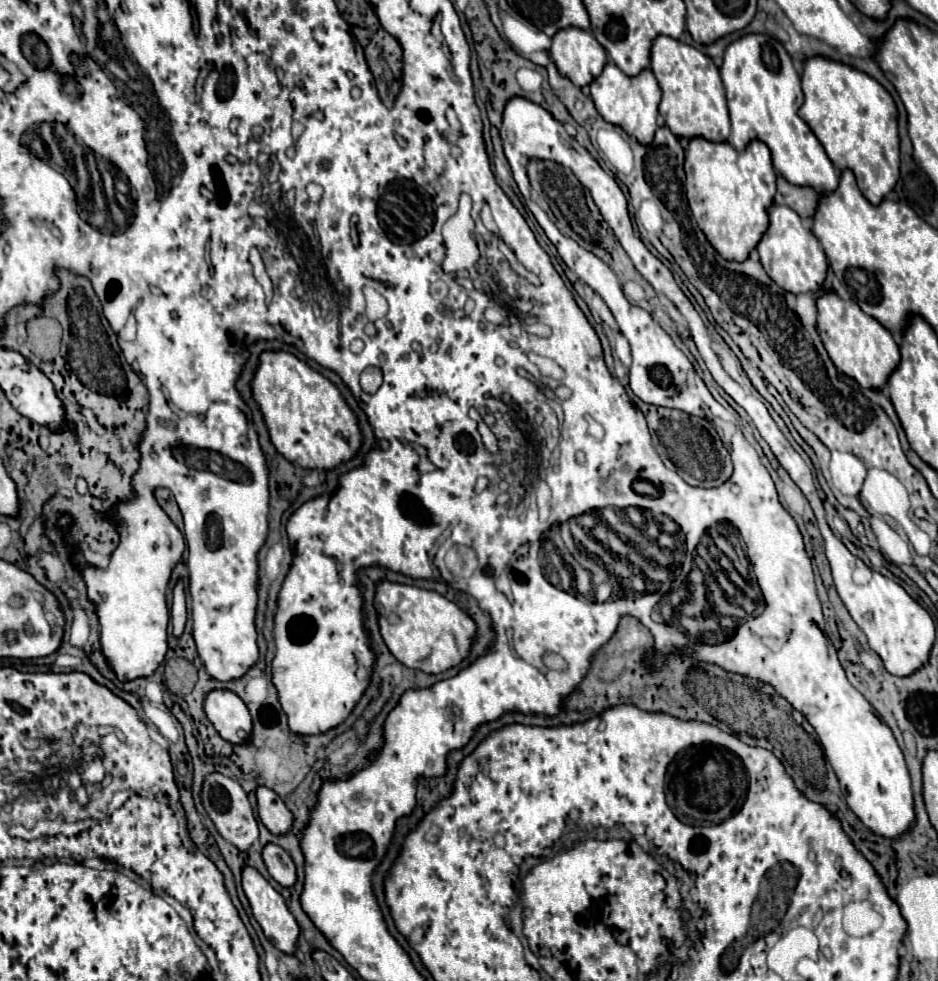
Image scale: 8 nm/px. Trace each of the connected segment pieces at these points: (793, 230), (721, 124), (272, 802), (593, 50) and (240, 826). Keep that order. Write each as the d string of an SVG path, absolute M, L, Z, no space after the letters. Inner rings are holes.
M774 204L770 208L770 228L762 236L756 250L760 254L762 266L766 268L766 274L780 288L786 288L786 292L816 292L826 280L828 262L818 238L812 234L812 230L806 228L806 224L802 224L802 218L788 206Z
M658 36L652 46L650 66L662 90L660 114L676 138L692 140L694 136L702 136L714 142L728 142L730 118L724 96L726 92L718 68L706 54L670 36Z
M258 786L256 800L258 800L258 816L272 834L284 834L290 830L292 814L274 790L266 786Z
M580 28L560 30L552 38L550 58L560 74L568 76L576 86L592 84L608 64L608 56L594 34Z
M212 772L206 776L206 780L202 782L202 806L206 810L206 814L212 818L216 830L220 832L220 836L228 842L232 842L238 850L246 852L256 840L258 840L258 824L256 818L252 814L252 806L248 802L246 792L242 790L242 786L218 772Z

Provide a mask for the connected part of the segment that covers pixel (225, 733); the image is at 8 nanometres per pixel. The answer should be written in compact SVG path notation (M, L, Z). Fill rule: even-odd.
M212 690L206 694L204 712L216 732L232 742L242 744L250 738L252 718L246 704L230 690Z

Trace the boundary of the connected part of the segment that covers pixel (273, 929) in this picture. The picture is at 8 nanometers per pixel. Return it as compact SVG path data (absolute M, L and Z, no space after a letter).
M252 866L242 868L242 890L250 902L252 916L264 930L266 938L278 950L286 954L294 954L300 930L284 898Z

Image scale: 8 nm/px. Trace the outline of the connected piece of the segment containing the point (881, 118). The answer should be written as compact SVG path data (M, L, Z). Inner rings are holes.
M810 58L804 64L802 90L804 104L798 116L810 124L832 164L840 172L852 170L860 192L878 206L894 190L900 176L898 110L892 96L868 74L824 58Z

